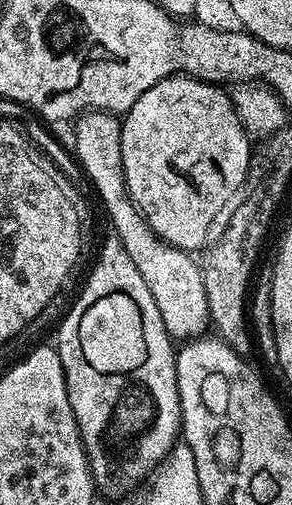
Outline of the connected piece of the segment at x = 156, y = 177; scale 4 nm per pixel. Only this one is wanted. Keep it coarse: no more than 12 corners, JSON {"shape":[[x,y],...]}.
{"shape":[[176,73],[122,116],[130,199],[200,250],[252,140],[212,82]]}

